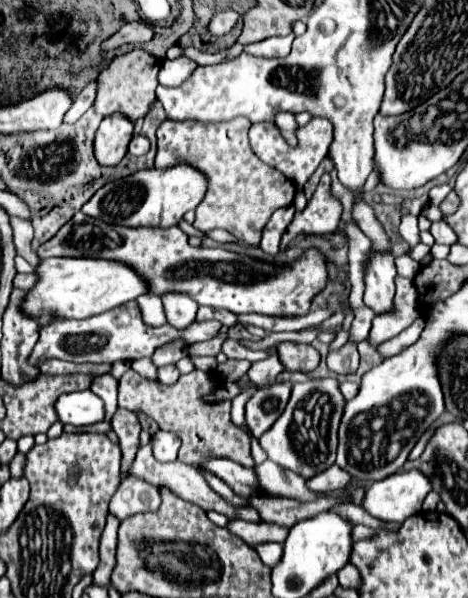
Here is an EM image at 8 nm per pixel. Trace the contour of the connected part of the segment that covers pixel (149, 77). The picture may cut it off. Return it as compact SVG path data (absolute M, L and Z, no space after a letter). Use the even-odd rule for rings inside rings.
M135 49L125 55L115 57L97 77L99 85L94 101L95 111L103 117L119 111L133 121L139 117L145 117L149 107L156 101L155 92L159 85L157 79L160 70L159 64L161 64L160 60L143 49Z

